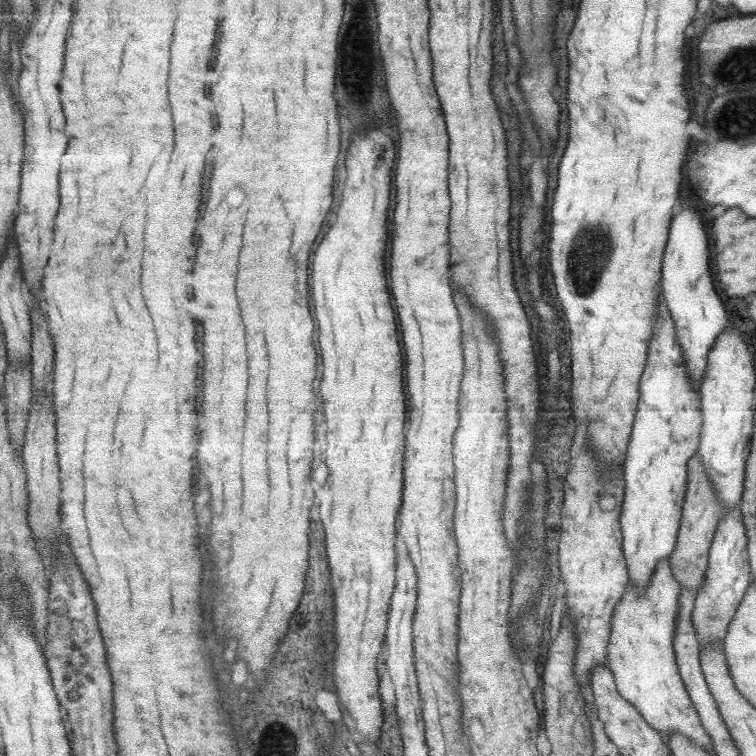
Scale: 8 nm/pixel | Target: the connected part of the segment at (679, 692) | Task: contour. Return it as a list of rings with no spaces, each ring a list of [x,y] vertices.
[[[669,558],[660,560],[648,588],[638,590],[630,582],[612,612],[612,630],[608,636],[606,666],[612,671],[620,696],[628,700],[652,728],[656,728],[668,745],[668,736],[680,732],[696,746],[715,754],[712,737],[702,726],[698,711],[686,690],[674,652],[678,598],[681,585],[672,575]]]

